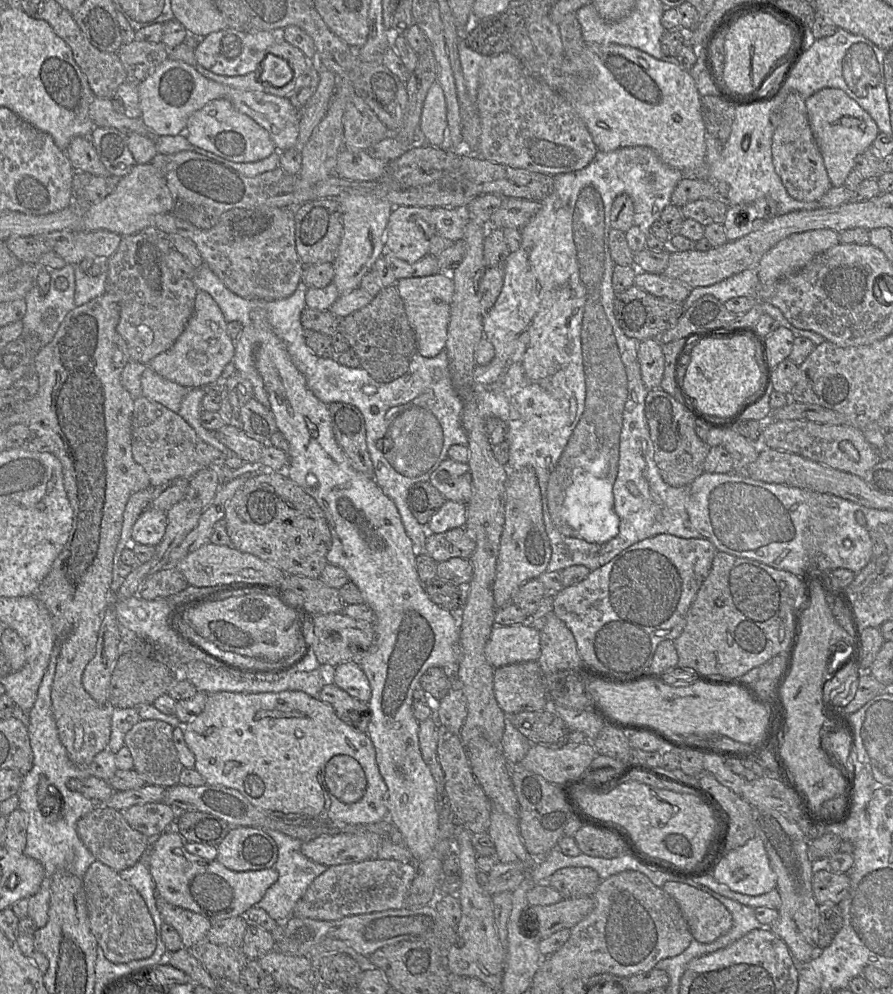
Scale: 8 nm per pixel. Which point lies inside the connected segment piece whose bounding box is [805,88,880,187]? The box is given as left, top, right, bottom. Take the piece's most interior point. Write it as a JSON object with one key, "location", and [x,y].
{"location":[842,129]}

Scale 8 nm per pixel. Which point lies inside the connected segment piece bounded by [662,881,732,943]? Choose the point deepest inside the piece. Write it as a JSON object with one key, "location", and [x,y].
{"location":[707,918]}

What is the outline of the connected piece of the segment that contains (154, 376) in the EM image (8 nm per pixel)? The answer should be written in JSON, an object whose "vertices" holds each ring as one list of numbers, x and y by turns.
{"vertices":[[147,366,141,375,142,396,178,413,189,388,168,380]]}

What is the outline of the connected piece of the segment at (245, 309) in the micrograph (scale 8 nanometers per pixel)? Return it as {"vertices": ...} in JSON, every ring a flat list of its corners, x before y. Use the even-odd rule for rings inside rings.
{"vertices":[[203,262,196,269,192,282,197,290,209,293,220,307,225,321,238,321,242,331,235,342,233,363,235,370,248,379,253,386,253,397,269,408,268,394,261,375,255,366,257,335,251,321,251,312,263,309,275,334,285,343,288,354,296,368,304,375,307,387,325,404,342,402,354,405,363,414,366,442,373,463,373,479,382,491,394,502,406,534,417,552,423,552,428,531,413,516,408,507,408,492,417,482,430,481,432,473,448,458,452,445,468,444,468,437,461,425,463,403,456,394,451,381,449,360,445,350,432,358,415,353,408,371,389,383,374,380,361,368,341,365,335,358,315,355,303,336,301,314,306,307,307,286,300,281,295,292,279,300,245,299,231,290]]}

